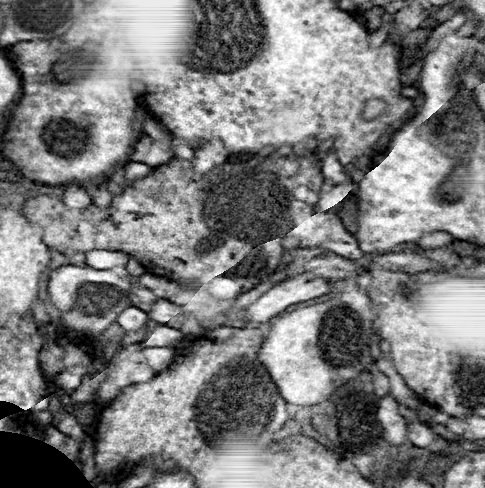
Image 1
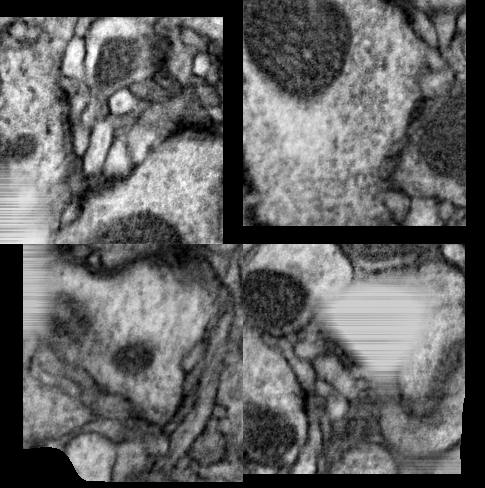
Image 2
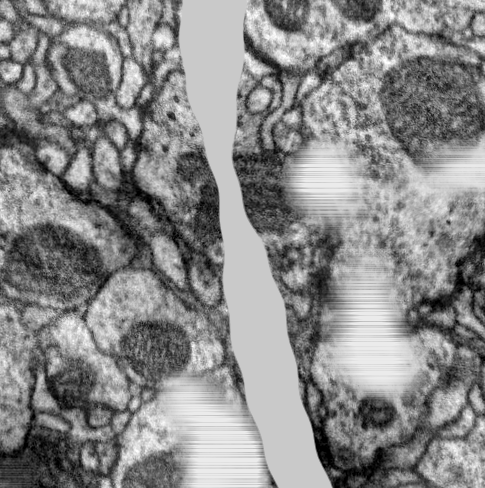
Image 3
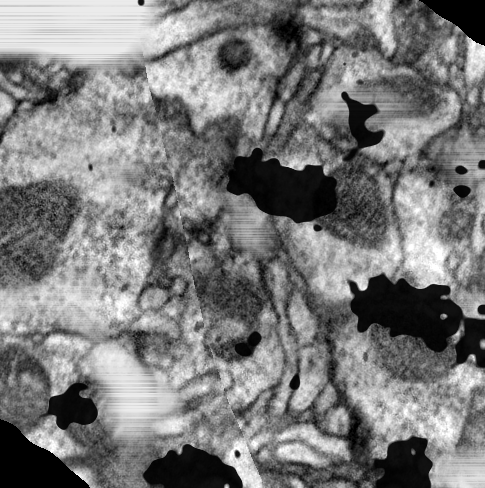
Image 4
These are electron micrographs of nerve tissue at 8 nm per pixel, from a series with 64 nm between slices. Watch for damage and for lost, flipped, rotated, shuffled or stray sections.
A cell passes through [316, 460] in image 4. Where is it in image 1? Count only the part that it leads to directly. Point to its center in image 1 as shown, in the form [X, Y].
[131, 319]

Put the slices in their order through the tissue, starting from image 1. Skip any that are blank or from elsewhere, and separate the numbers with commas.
1, 2, 3, 4

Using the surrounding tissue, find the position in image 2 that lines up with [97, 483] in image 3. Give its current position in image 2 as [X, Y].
[323, 438]

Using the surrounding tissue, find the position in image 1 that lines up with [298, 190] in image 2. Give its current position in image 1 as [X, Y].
[356, 75]

